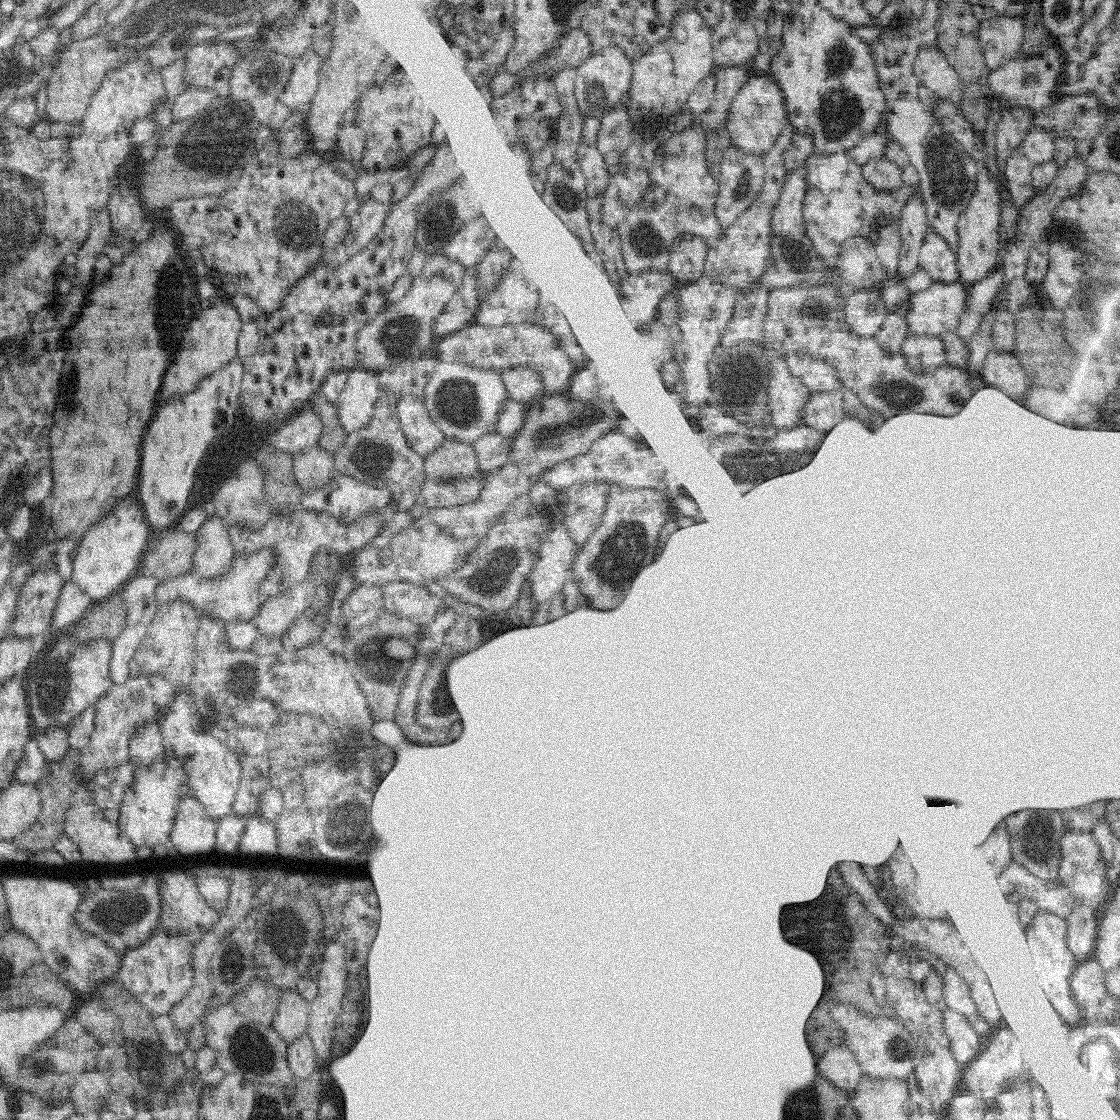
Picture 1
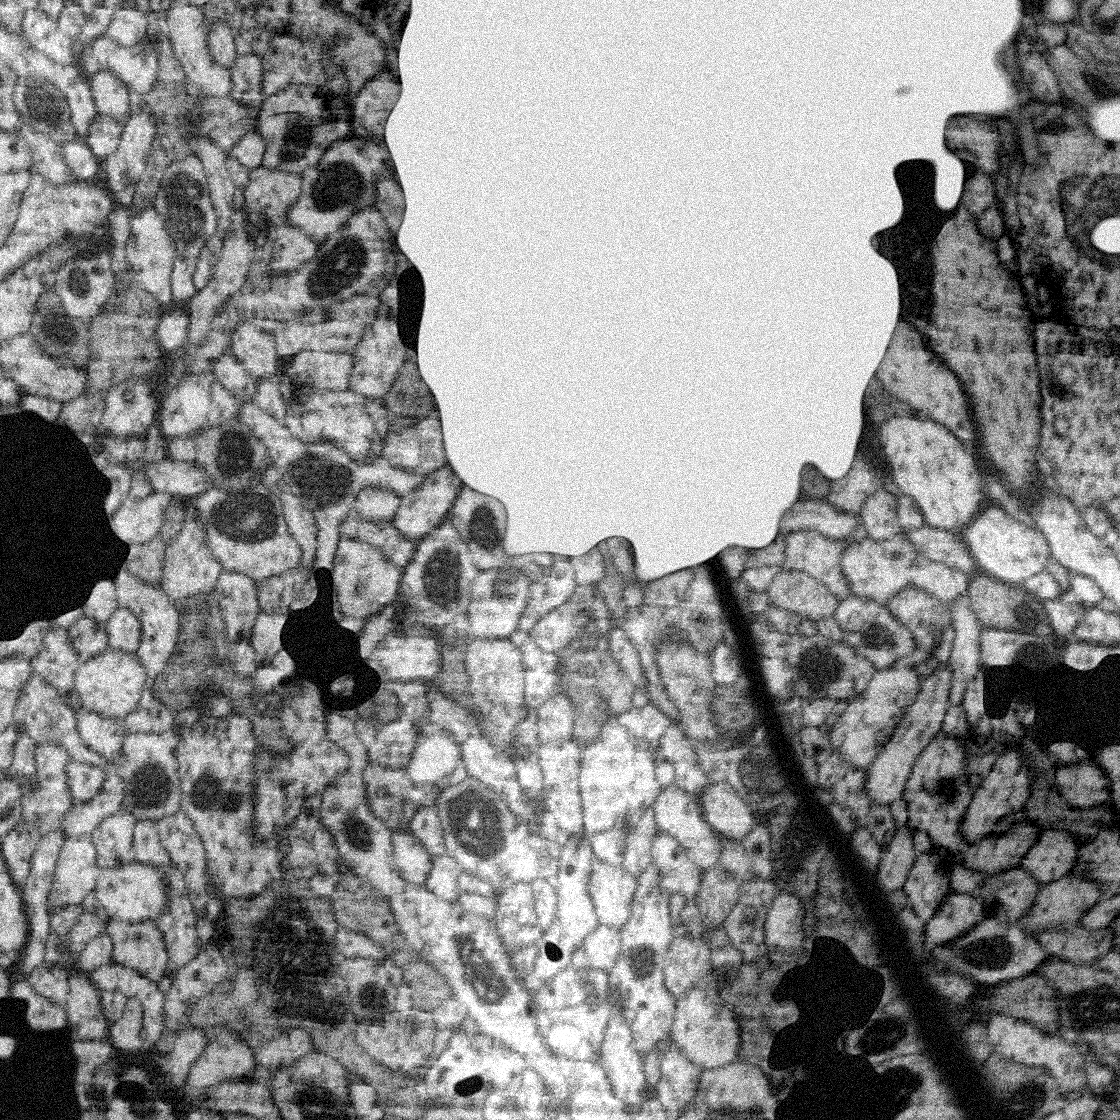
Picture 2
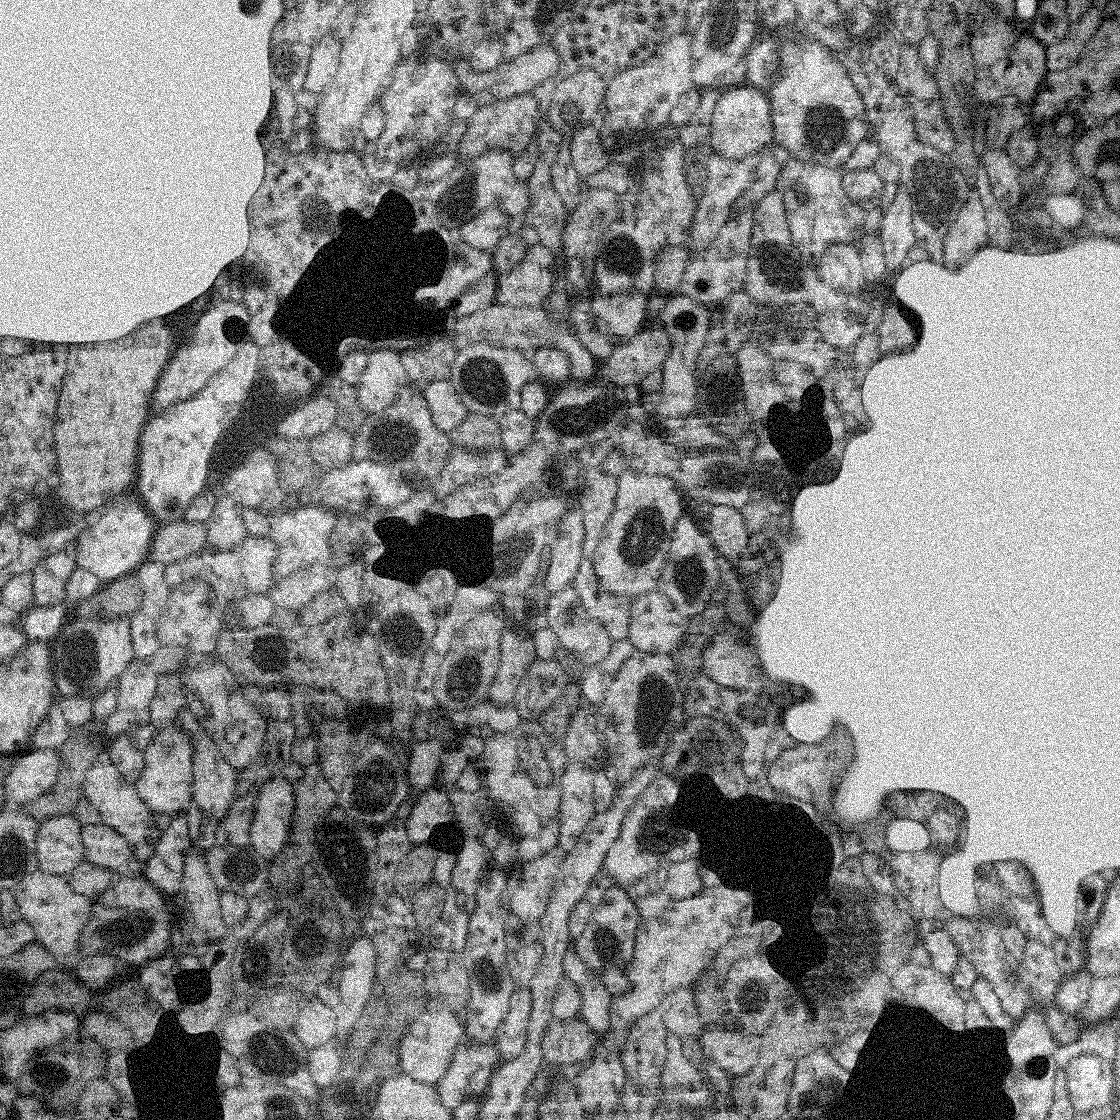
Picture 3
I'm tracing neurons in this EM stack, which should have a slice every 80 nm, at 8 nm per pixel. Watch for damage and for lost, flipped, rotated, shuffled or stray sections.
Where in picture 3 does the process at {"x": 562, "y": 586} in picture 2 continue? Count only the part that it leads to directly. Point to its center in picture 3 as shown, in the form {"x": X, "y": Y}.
{"x": 615, "y": 612}

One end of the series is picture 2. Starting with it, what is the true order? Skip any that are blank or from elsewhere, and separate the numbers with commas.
2, 3, 1

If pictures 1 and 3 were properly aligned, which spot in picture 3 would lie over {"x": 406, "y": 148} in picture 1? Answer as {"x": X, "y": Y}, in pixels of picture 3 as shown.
{"x": 421, "y": 138}

